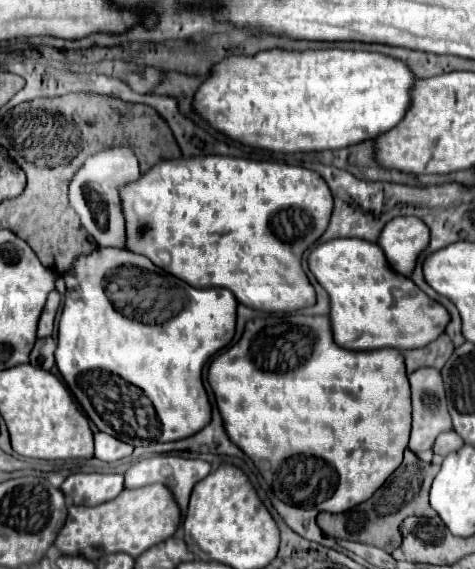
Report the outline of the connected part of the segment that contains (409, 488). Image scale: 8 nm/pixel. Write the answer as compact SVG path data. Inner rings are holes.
M405 450L403 464L387 478L387 482L373 494L373 498L369 498L367 502L363 502L343 514L319 512L317 524L331 538L363 542L363 544L371 544L371 546L383 548L387 552L393 552L397 546L401 546L399 526L407 516L425 516L425 518L435 516L435 510L429 504L429 488L433 484L433 478L437 476L437 472L439 472L439 466L427 464L427 462L419 460L411 450Z

